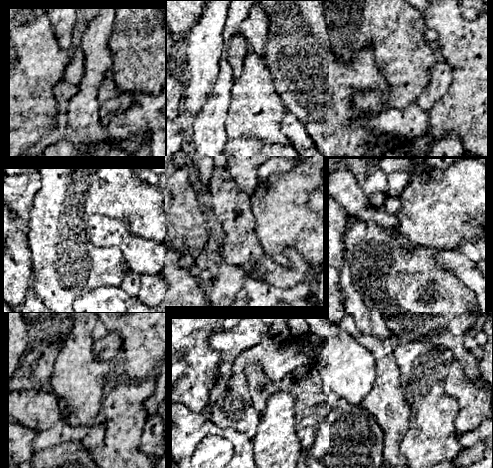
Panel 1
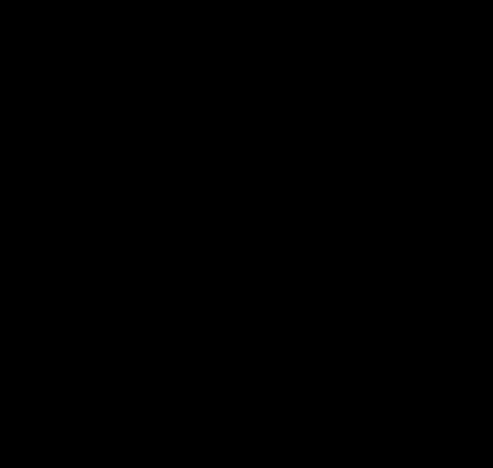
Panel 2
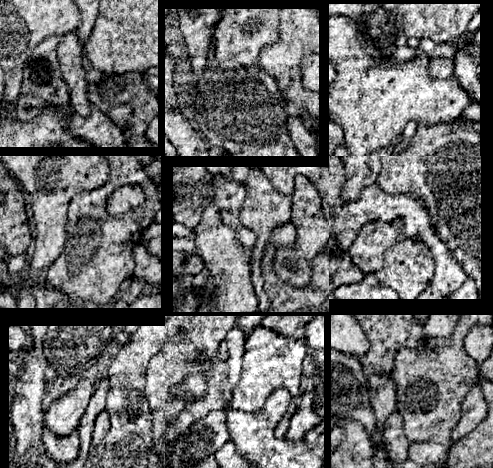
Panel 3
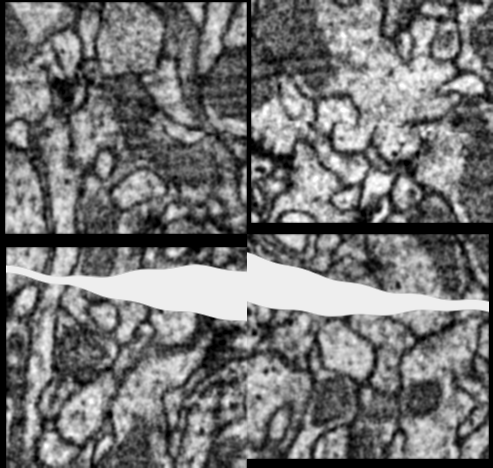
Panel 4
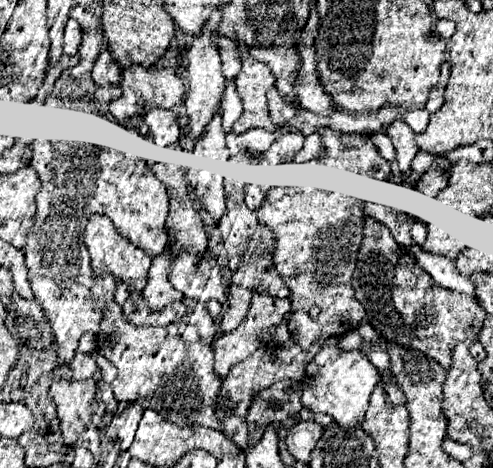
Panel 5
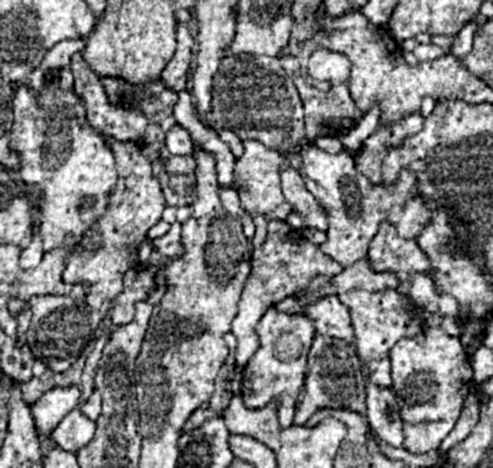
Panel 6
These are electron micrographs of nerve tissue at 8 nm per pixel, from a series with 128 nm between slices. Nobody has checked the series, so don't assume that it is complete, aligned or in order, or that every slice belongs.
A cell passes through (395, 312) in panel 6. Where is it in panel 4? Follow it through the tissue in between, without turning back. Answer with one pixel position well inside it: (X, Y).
(393, 341)

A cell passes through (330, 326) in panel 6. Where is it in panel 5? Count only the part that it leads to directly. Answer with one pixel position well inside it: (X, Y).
(340, 384)

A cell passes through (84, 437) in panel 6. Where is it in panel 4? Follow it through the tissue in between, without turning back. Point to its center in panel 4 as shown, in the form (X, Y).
(52, 451)

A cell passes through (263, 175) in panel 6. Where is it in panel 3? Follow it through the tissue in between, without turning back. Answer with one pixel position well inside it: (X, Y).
(265, 207)

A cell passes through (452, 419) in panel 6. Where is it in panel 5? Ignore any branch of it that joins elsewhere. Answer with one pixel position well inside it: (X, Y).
(421, 376)

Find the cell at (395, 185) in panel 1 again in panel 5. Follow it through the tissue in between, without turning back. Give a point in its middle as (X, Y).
(403, 136)

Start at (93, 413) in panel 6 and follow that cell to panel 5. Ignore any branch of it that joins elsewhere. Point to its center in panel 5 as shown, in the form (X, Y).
(84, 461)

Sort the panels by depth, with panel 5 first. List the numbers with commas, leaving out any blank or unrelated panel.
5, 1, 4, 3, 6

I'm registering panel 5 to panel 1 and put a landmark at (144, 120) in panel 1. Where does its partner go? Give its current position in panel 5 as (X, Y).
(138, 100)

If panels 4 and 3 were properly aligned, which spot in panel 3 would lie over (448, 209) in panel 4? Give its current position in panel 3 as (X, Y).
(421, 222)

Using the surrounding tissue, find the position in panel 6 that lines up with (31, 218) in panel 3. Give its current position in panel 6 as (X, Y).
(34, 222)

